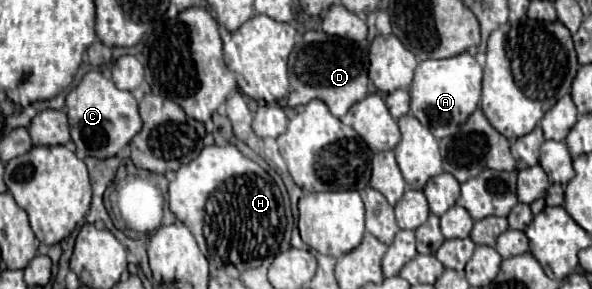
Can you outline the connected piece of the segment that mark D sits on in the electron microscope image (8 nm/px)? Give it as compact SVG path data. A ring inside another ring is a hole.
M309 30L305 32L303 40L299 40L289 56L289 106L295 108L299 104L307 104L311 100L321 100L327 104L333 116L343 118L347 110L363 100L367 96L367 86L369 86L369 60L363 54L361 46L345 46L347 40L327 36L323 32ZM313 34L317 38L313 40Z

